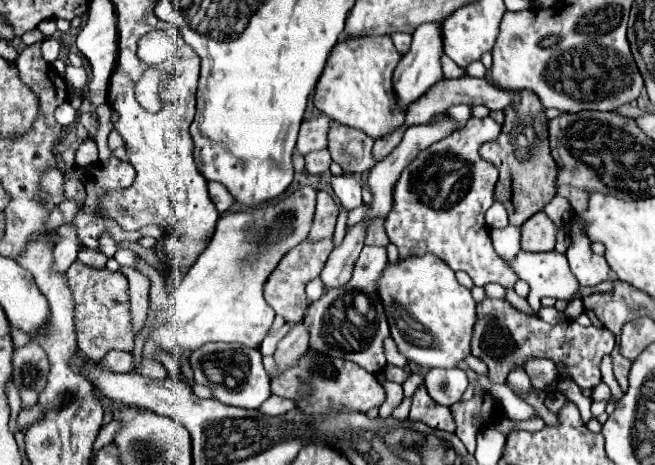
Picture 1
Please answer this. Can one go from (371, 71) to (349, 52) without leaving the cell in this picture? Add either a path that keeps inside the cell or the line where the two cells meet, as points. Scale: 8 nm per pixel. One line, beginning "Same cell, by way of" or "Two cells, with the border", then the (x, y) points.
Same cell, by way of (356, 65)

